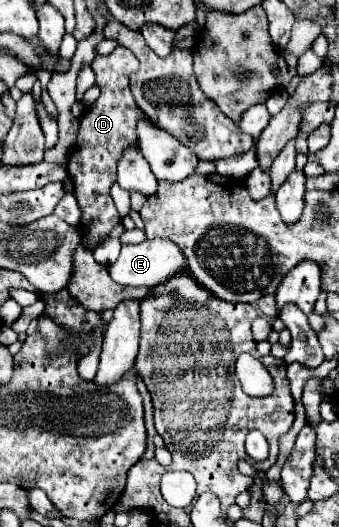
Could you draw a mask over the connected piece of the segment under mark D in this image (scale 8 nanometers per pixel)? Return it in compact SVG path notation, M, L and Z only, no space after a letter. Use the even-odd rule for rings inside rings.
M119 46L107 56L97 56L91 62L91 68L97 76L95 84L101 88L101 96L79 118L79 136L75 148L67 158L67 172L75 184L73 194L83 212L83 236L87 240L101 240L111 232L111 228L119 224L119 214L109 190L117 182L117 162L123 154L123 148L139 146L135 124L139 122L139 116L143 116L143 112L135 104L135 98L129 90L129 76L139 68L139 60L131 50Z

